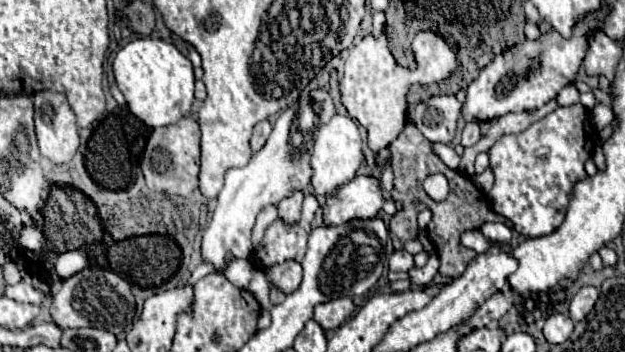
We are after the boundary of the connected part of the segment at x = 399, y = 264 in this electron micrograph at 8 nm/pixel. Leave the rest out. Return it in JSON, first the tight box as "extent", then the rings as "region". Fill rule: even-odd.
{"extent":[388,251,414,271],"region":[[[394,251],[388,261],[390,271],[410,271],[414,267],[414,257],[406,251]]]}

